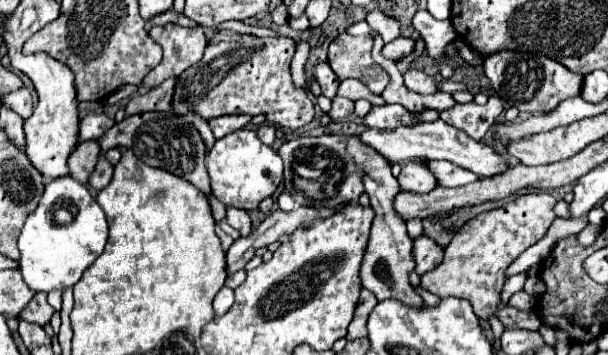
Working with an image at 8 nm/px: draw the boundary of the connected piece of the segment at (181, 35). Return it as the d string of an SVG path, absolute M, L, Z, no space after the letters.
M169 22L166 26L153 26L149 31L162 48L162 62L144 78L144 86L158 86L170 76L180 76L188 66L196 64L202 58L206 48L206 36L202 28L182 28Z

